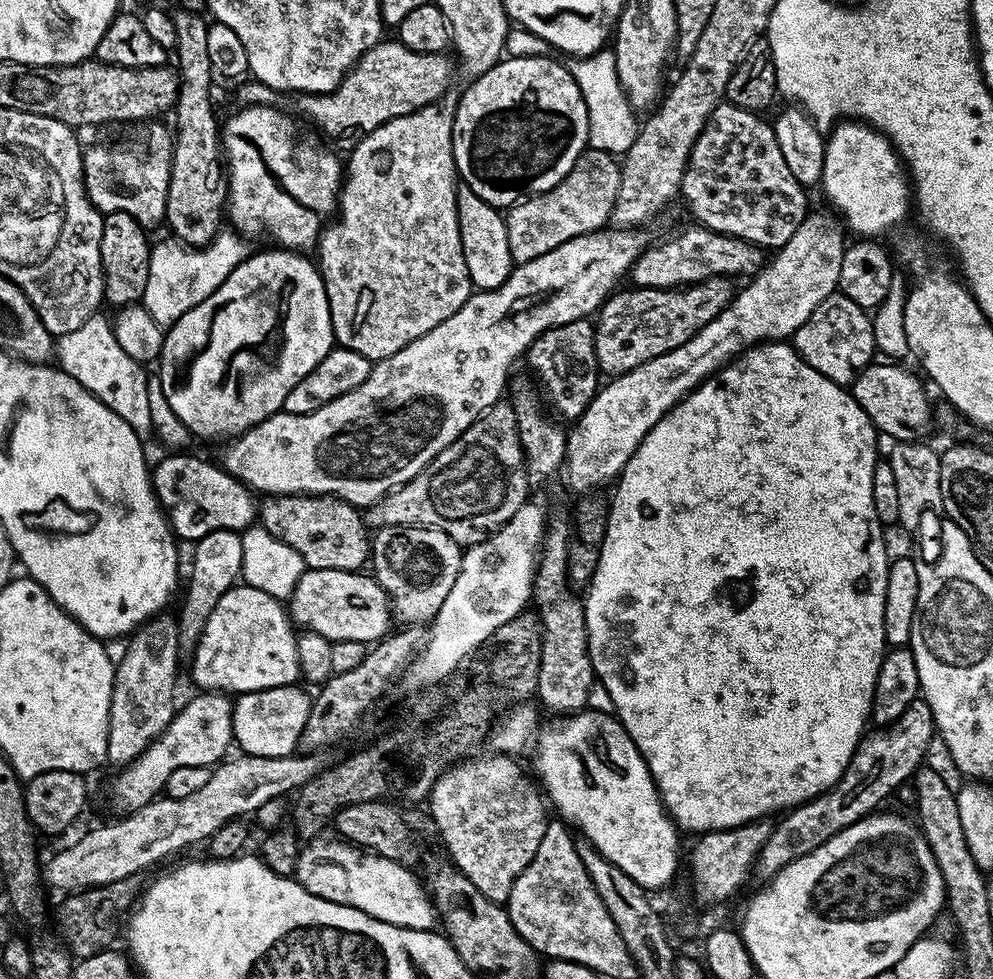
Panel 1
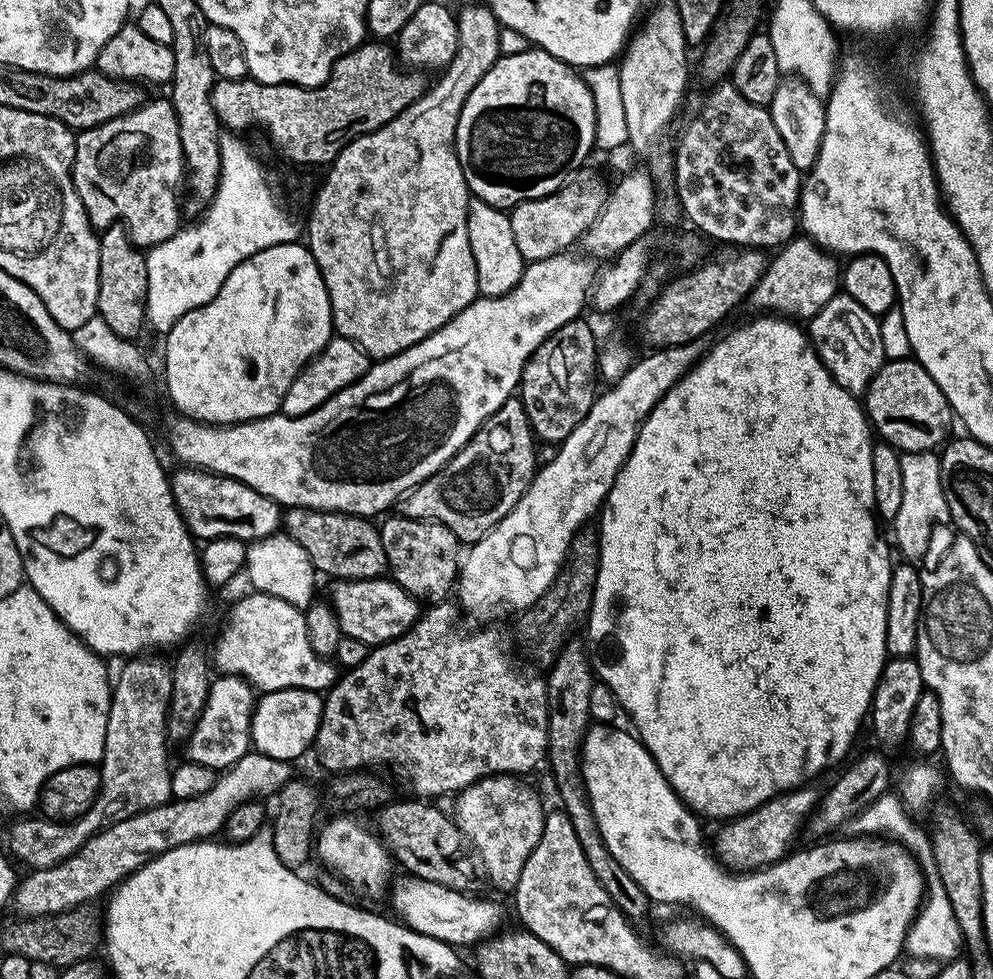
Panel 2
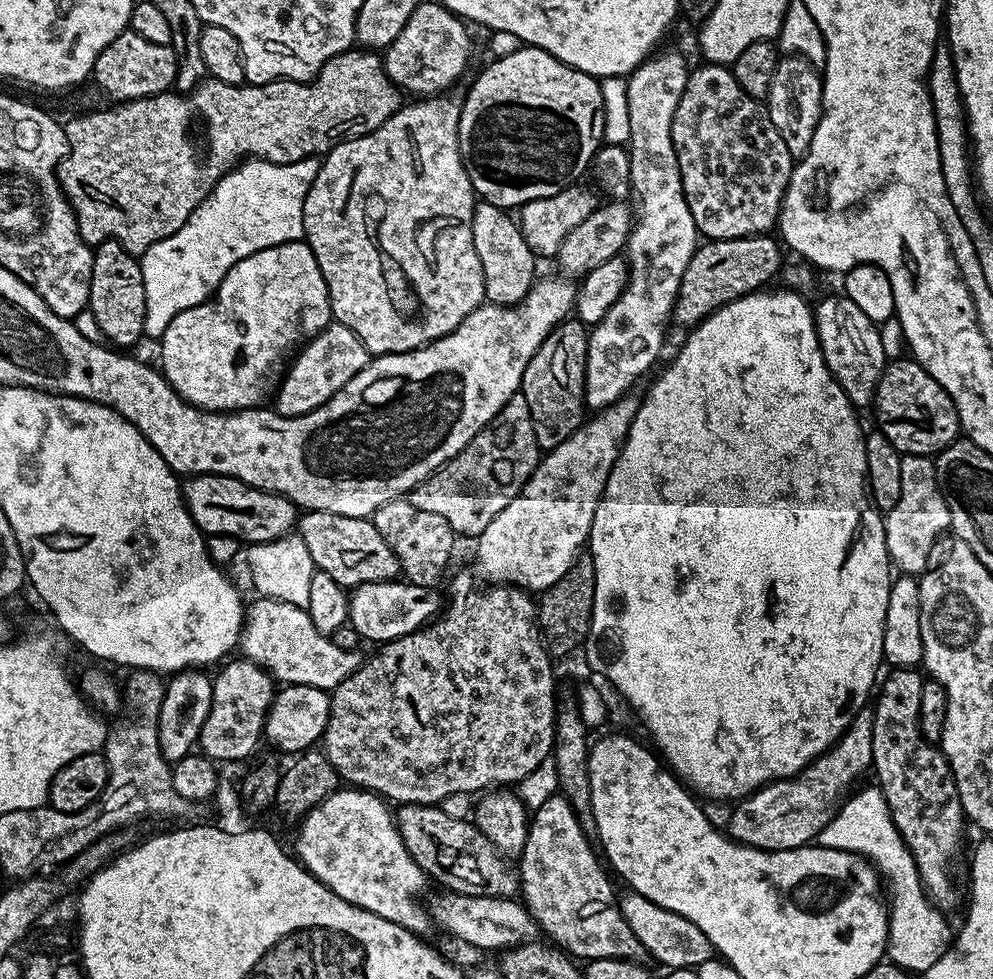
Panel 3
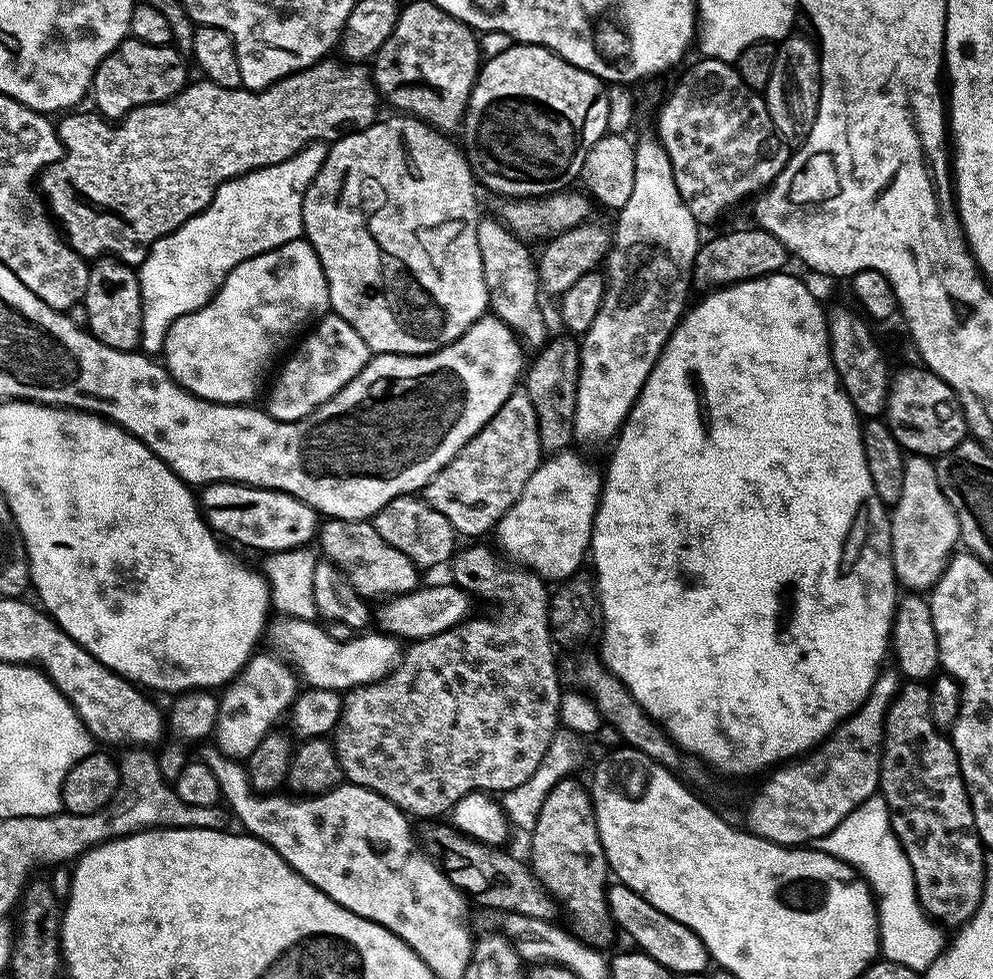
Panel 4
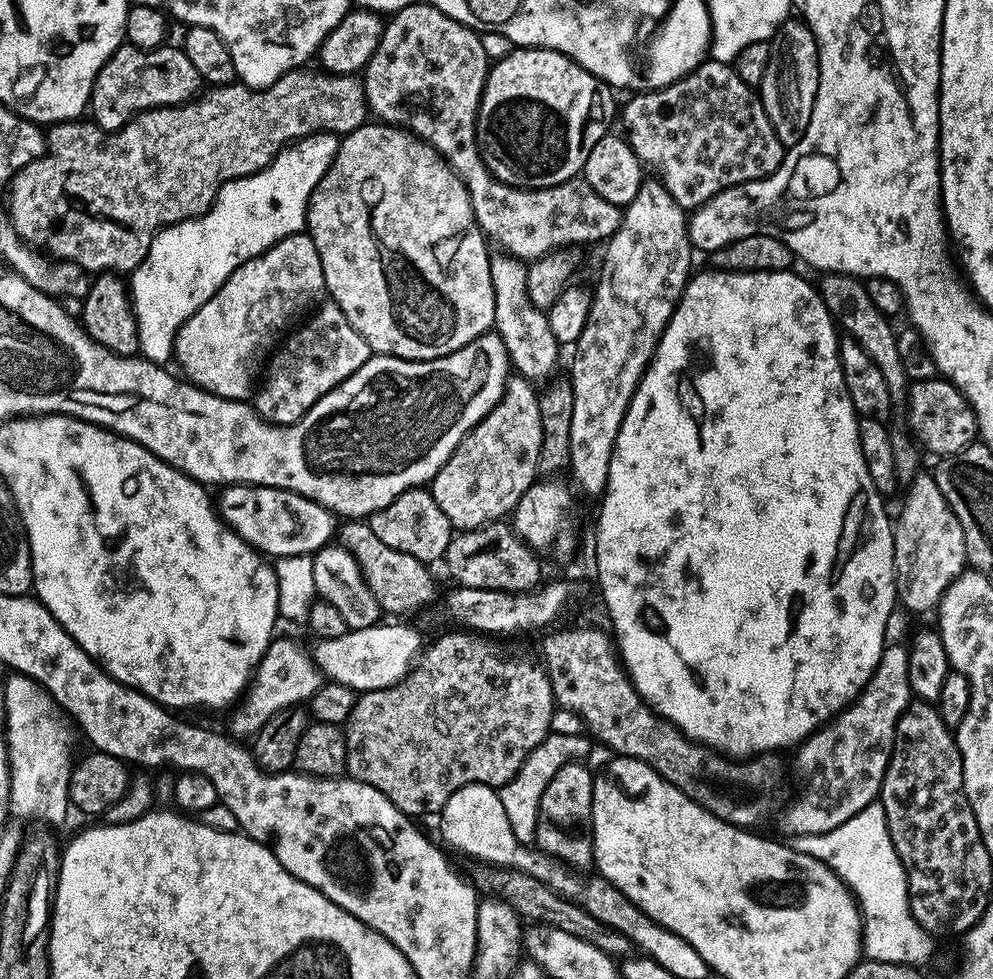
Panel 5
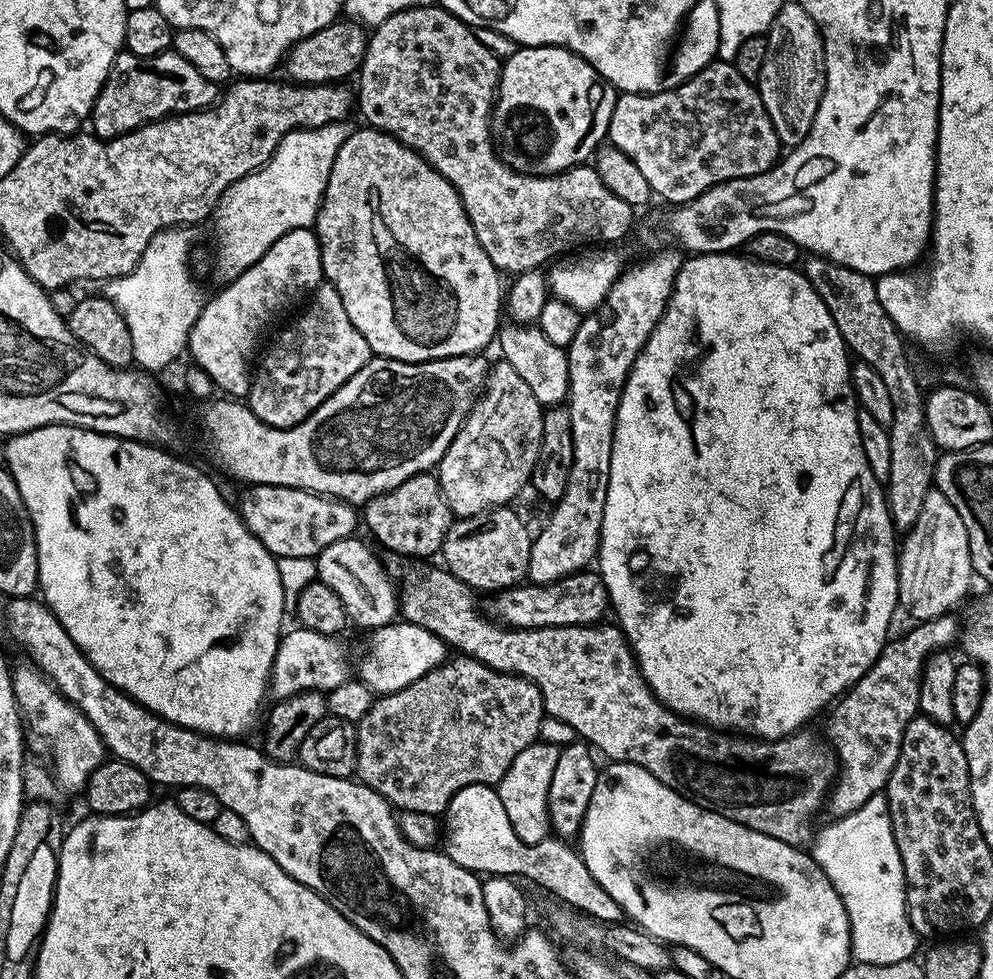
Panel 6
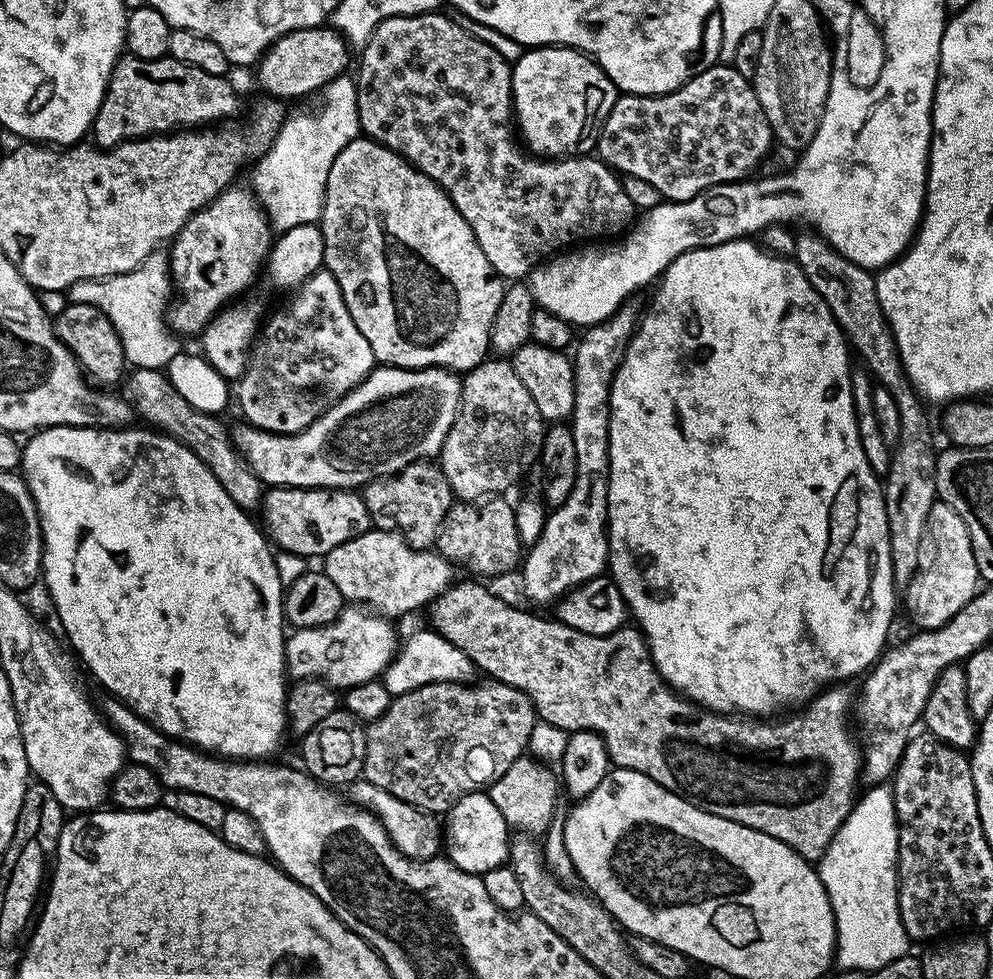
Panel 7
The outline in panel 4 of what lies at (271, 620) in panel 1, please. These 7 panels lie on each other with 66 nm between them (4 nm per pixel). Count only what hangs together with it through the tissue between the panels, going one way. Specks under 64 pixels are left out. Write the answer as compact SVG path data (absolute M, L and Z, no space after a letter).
M280 616L273 619L266 628L266 640L269 640L273 644L271 647L296 669L299 679L305 685L329 688L344 694L364 684L373 684L376 680L384 679L401 659L402 648L397 637L379 630L368 630L363 634L353 635L350 642L338 642L330 638L328 631L318 625L319 623L311 620Z

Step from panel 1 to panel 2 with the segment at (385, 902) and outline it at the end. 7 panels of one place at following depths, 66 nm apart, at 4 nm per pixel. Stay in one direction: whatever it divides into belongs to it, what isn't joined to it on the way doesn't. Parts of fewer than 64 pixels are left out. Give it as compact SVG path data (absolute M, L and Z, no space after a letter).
M411 874L403 878L405 880L400 880L397 884L395 881L391 885L392 908L407 927L421 932L423 936L443 940L444 943L453 946L475 946L481 940L487 940L501 931L500 908L494 901L479 900L478 897L472 896L476 894L455 892L454 889L442 886L438 882L426 882Z

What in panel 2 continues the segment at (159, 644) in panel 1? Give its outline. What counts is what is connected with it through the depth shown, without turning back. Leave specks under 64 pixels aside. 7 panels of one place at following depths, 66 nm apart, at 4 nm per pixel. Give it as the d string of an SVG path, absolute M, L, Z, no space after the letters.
M132 658L127 661L124 673L115 677L114 687L110 692L110 703L108 705L108 717L106 718L106 746L104 747L104 758L100 761L100 792L96 800L76 820L71 822L52 822L47 819L24 820L28 818L16 818L12 829L8 832L7 851L13 857L17 856L24 864L29 864L29 869L52 868L60 864L66 858L70 858L81 846L87 842L95 832L101 832L104 828L114 823L122 822L139 812L150 810L152 807L162 806L173 799L170 778L172 768L168 764L168 707L171 706L171 682L172 669L167 663L160 660L148 660L152 658Z

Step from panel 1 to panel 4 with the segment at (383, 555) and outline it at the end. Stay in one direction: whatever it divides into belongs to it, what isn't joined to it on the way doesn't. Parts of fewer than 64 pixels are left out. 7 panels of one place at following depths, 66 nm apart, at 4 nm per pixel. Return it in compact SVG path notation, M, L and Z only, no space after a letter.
M416 494L399 496L382 506L382 510L376 512L374 523L378 534L382 534L390 546L402 550L402 554L406 554L406 558L414 561L421 570L436 568L439 564L447 565L458 548L458 533L450 526L448 519Z

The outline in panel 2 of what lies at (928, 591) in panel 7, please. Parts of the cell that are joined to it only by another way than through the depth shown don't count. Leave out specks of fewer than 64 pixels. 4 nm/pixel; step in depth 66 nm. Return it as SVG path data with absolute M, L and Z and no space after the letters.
M935 451L906 452L901 455L900 461L902 462L902 507L890 522L890 528L896 535L895 551L897 553L900 551L905 561L920 562L932 544L932 531L935 530L936 524L949 519L948 503L940 477L940 457Z

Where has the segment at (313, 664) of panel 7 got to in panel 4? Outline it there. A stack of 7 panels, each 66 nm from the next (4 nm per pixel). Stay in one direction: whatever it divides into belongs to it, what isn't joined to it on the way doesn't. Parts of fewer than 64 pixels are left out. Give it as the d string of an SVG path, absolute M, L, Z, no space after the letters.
M260 650L252 655L235 680L219 693L214 744L231 760L247 761L248 756L254 754L258 742L279 725L276 723L280 715L291 709L301 691L302 684L296 669L279 655L268 652Z

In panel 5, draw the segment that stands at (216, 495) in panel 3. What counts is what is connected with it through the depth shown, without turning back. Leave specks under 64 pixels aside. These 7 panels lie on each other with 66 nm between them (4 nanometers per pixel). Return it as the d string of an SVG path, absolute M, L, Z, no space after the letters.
M229 484L218 496L220 519L233 528L251 548L268 558L312 556L333 539L338 520L317 500L261 484Z

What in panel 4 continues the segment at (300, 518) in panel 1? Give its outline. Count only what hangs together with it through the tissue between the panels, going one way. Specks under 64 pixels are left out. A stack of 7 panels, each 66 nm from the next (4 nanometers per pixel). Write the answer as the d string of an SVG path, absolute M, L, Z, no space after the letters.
M325 519L318 528L319 544L321 548L319 548L319 551L321 553L324 551L328 555L325 556L327 563L335 564L348 577L348 580L354 586L354 590L359 596L365 598L373 598L372 596L384 596L380 598L401 596L407 592L414 591L421 583L421 569L417 568L416 563L410 558L406 558L406 554L402 554L402 550L390 546L390 542L386 542L386 538L382 538L382 534L378 534L375 523L363 520Z

